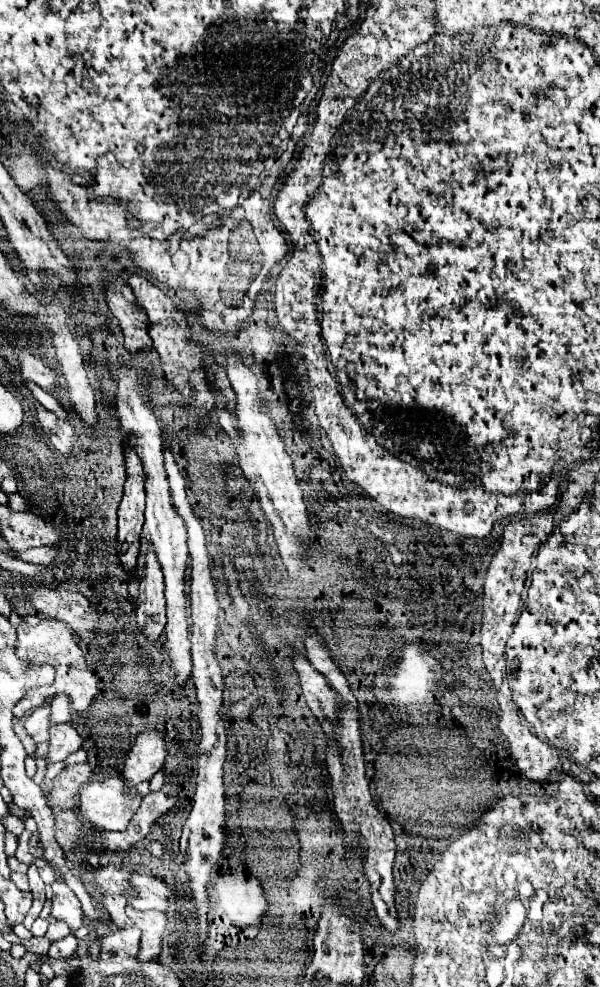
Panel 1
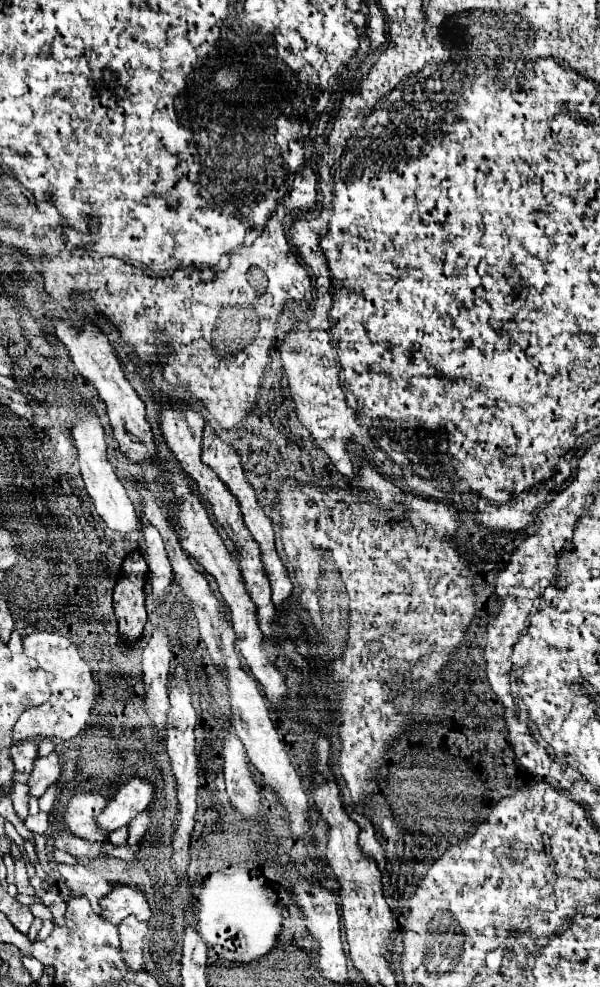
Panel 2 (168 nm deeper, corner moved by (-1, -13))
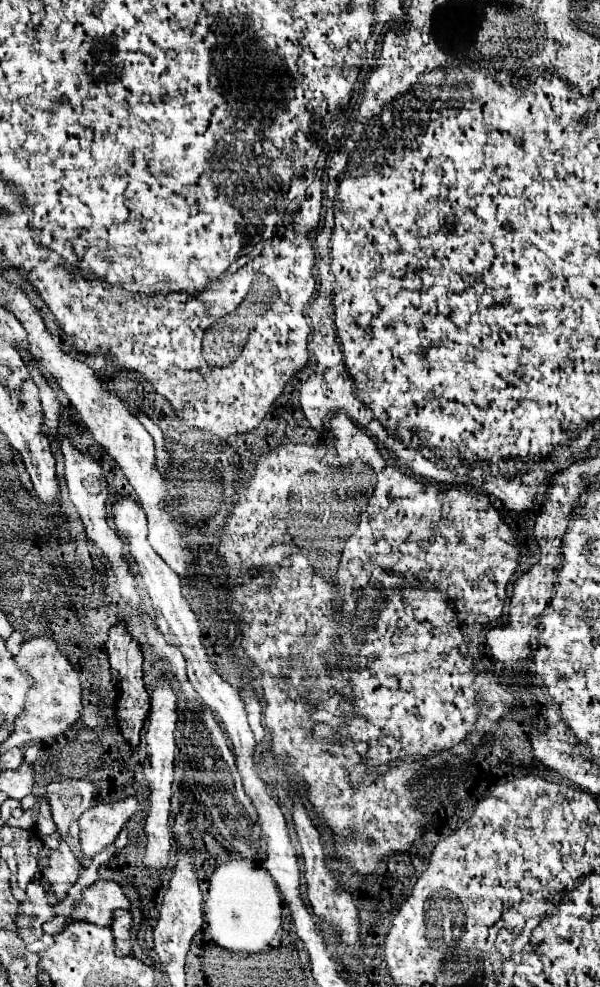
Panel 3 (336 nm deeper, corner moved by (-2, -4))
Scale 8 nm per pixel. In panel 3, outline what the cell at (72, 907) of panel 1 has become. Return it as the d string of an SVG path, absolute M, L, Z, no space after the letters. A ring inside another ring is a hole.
M31 882L27 886L27 900L21 902L19 916L15 920L17 926L21 928L19 938L25 944L38 940L43 934L39 926L51 918L53 918L53 906L49 902L49 894L45 886L41 886L39 882Z

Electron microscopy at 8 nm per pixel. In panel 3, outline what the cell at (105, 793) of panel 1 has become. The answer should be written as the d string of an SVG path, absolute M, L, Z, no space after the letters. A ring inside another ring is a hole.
M61 780L47 786L47 800L61 836L67 836L71 822L77 822L79 816L97 802L93 790L93 782L87 780Z

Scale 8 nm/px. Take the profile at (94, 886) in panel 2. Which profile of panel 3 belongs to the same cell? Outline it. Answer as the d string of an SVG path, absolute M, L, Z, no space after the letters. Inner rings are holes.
M61 842L61 848L51 850L43 878L51 884L51 892L57 896L57 900L63 900L67 898L69 888L77 882L81 870L83 866L77 860L77 856L71 852L69 844Z

